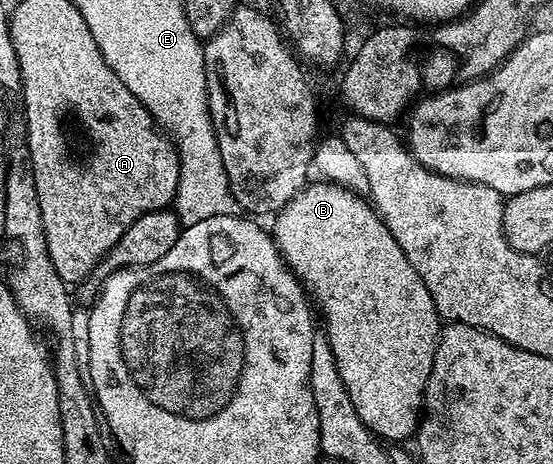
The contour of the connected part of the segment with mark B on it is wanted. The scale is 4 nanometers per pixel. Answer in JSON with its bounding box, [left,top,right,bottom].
[272,183,440,442]

